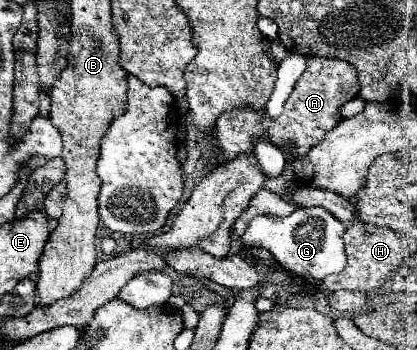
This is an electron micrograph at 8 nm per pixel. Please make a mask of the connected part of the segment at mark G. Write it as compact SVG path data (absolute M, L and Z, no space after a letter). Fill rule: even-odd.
M298 207L288 217L266 217L258 215L250 221L250 229L246 229L242 243L245 246L266 247L274 259L278 259L280 267L298 275L306 281L320 283L330 273L340 273L346 265L345 244L342 233L346 227L338 221L330 211L322 207Z

